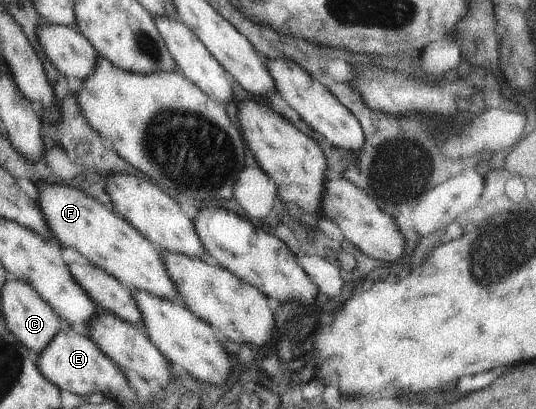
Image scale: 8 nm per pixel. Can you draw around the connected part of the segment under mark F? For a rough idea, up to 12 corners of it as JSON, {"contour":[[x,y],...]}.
{"contour":[[34,182],[52,239],[182,301],[161,248],[68,182]]}

